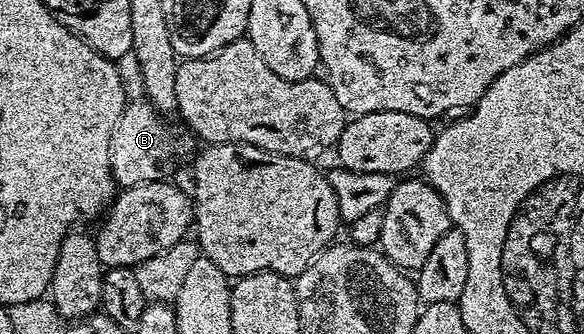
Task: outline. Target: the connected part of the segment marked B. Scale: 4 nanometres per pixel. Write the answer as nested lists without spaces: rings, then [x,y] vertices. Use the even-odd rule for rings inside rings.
[[[146,99],[129,100],[110,139],[110,167],[112,177],[121,190],[138,184],[161,180],[160,165],[168,160],[191,158],[197,152],[198,141],[183,124],[167,125],[165,118]],[[193,152],[193,153],[192,153]],[[192,153],[192,154],[191,154]]]

